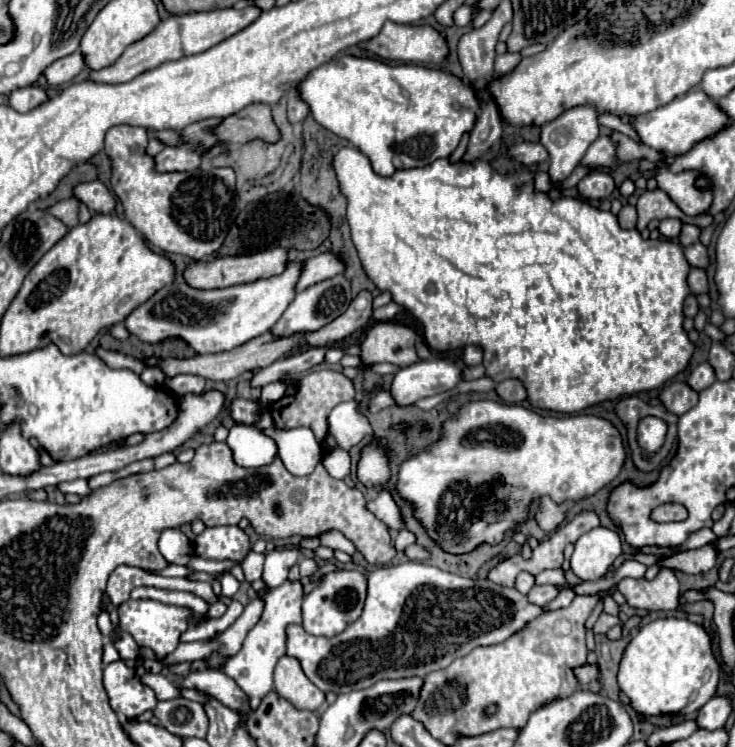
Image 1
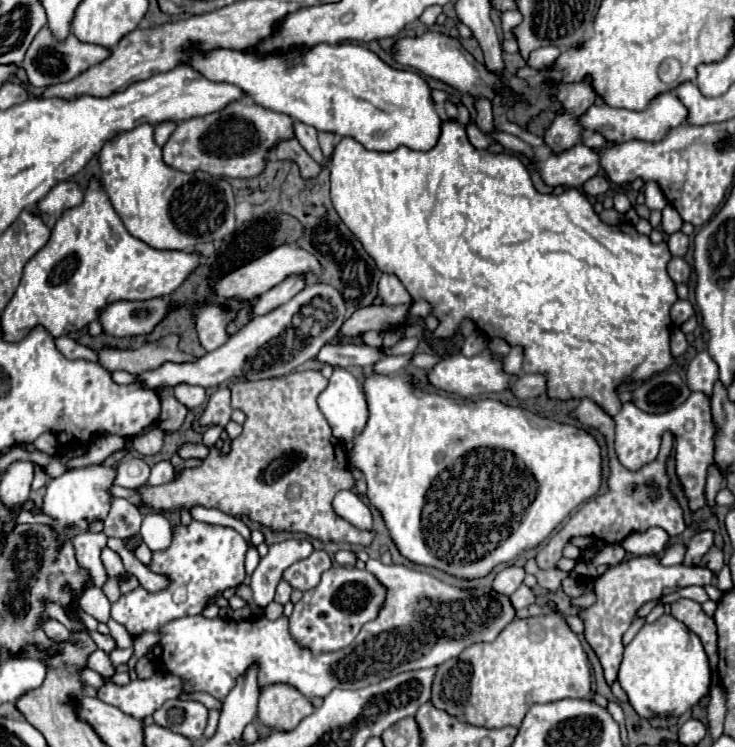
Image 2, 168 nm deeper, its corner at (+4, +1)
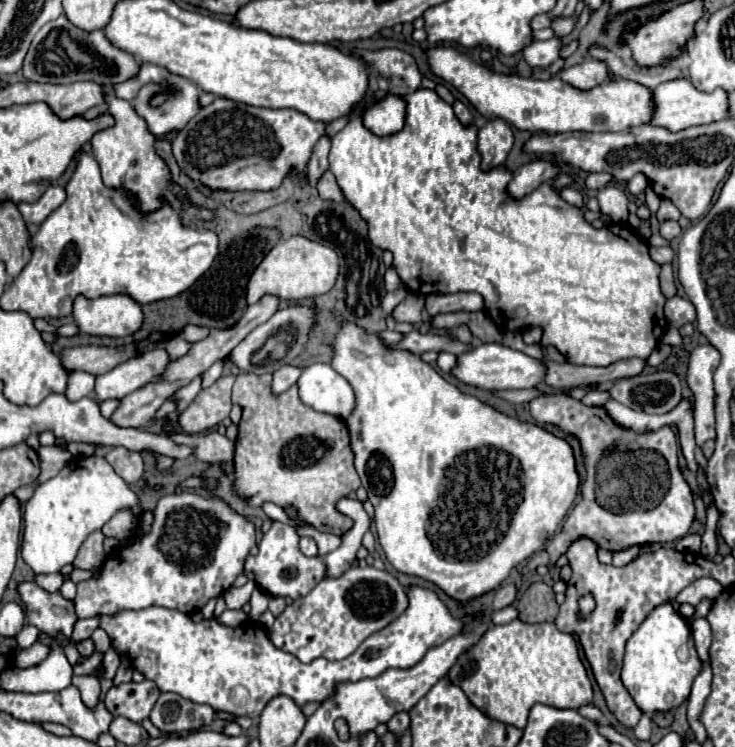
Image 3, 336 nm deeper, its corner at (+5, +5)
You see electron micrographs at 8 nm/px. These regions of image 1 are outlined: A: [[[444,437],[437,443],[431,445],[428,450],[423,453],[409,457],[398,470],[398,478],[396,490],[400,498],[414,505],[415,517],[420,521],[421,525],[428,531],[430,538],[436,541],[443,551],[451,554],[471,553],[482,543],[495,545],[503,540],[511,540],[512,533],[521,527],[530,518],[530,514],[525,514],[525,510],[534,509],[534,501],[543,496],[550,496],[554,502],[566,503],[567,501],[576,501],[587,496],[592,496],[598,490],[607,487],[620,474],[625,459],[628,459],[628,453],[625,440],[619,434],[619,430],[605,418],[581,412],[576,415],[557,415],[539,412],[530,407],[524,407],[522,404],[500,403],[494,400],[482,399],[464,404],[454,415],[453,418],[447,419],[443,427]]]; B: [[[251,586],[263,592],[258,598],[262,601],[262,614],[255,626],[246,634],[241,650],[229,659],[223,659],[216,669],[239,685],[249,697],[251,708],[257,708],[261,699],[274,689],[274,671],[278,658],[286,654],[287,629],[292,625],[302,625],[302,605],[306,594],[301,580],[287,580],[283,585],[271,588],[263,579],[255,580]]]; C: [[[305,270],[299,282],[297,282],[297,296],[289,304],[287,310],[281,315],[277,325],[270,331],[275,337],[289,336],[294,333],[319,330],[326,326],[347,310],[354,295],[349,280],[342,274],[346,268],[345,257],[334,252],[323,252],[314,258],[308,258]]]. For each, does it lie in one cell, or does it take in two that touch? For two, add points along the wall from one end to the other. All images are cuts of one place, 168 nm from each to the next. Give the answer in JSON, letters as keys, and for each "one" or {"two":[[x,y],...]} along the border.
{"A":"one","B":"one","C":{"two":[[341,273],[317,281],[297,292]]}}

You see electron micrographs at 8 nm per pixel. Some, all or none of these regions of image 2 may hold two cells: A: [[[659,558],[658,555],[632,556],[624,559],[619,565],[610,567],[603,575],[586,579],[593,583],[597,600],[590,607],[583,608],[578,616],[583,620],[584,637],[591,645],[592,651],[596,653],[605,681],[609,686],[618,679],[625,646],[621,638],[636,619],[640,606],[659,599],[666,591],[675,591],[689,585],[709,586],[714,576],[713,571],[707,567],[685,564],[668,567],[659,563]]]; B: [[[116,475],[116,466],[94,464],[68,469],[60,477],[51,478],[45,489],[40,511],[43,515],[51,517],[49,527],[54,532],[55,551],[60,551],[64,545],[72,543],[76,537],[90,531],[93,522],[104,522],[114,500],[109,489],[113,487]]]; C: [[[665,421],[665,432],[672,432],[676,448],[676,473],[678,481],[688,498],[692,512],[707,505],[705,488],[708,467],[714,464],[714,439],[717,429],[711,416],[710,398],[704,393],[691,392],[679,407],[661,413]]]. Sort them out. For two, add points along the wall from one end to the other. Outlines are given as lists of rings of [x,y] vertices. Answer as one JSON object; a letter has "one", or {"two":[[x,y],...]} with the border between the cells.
{"A":"one","B":"one","C":"one"}

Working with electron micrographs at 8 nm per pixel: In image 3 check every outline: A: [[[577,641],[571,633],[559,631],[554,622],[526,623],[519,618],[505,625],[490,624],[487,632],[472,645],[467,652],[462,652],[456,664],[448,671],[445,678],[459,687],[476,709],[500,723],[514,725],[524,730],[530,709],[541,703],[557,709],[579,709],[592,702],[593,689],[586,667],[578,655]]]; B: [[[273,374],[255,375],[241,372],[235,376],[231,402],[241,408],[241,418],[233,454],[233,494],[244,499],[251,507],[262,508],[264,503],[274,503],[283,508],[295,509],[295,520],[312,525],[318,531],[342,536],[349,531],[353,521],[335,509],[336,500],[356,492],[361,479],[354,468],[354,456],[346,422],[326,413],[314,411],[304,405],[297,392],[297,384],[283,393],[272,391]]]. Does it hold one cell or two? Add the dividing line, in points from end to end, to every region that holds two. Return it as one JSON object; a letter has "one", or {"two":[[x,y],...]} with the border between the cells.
{"A":"one","B":"one"}

